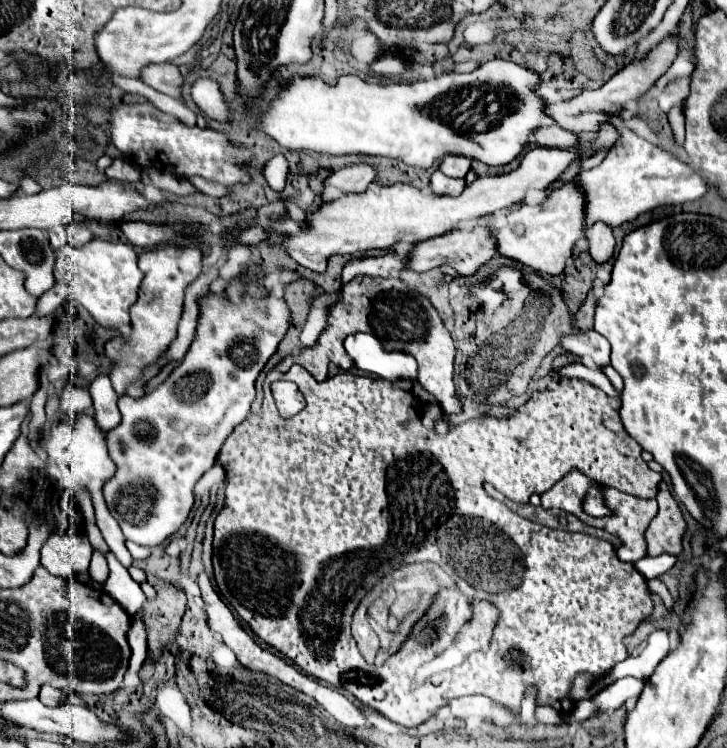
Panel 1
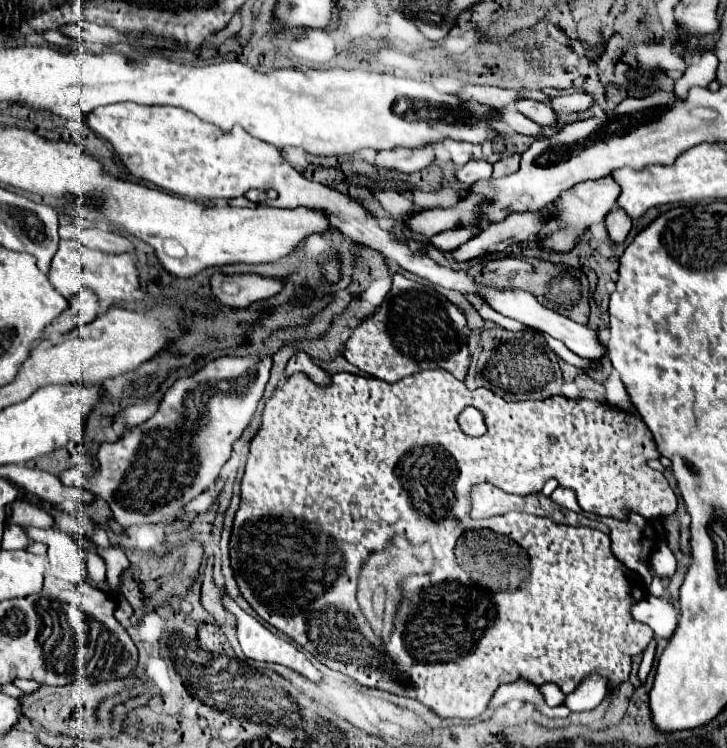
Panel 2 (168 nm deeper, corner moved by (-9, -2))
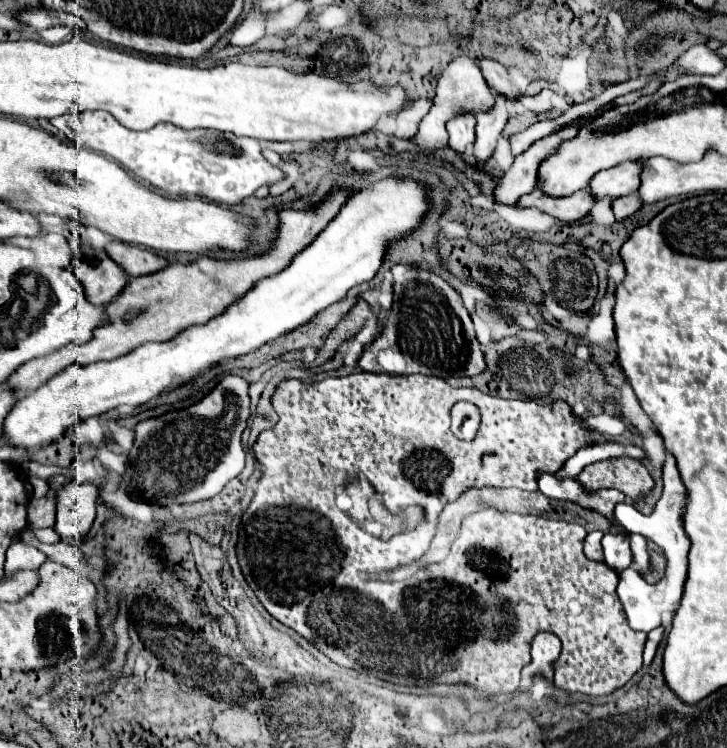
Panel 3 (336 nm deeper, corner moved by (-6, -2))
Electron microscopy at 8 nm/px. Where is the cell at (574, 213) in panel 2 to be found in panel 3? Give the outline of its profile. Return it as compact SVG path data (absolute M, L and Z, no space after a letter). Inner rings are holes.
M642 161L620 163L618 167L596 173L596 177L592 177L592 181L588 183L588 189L592 197L596 197L596 201L604 197L616 199L616 197L632 195L638 191L640 185L640 169L642 169Z

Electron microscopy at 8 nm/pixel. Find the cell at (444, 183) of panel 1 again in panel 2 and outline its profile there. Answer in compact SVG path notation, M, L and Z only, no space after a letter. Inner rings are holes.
M471 159L469 163L465 163L463 167L457 169L457 177L465 183L465 185L473 185L479 179L489 177L493 171L493 165L485 159Z

